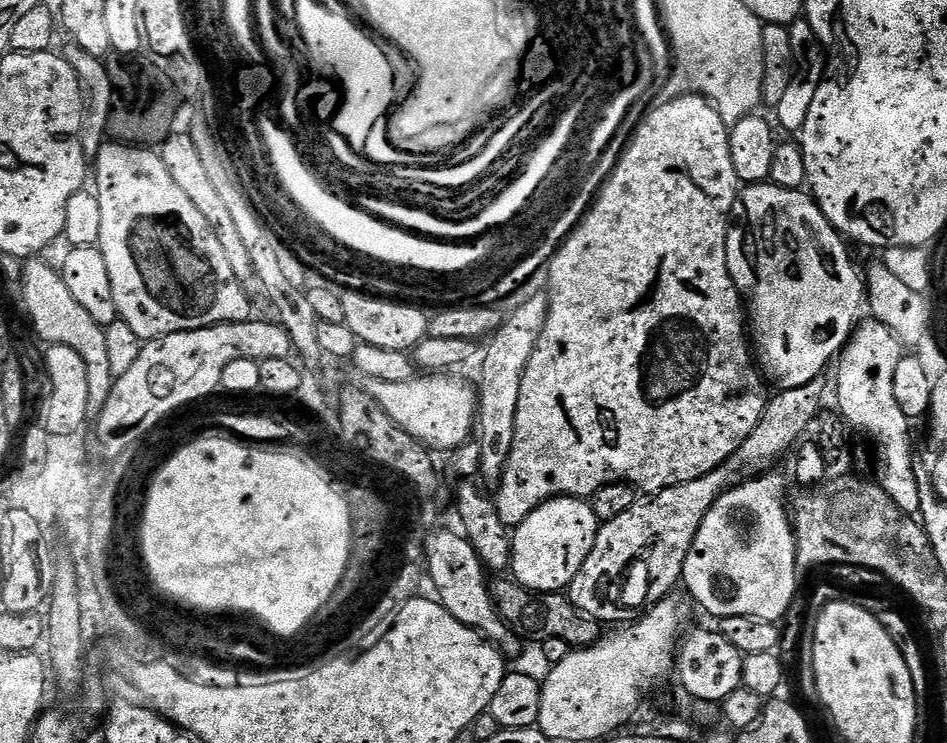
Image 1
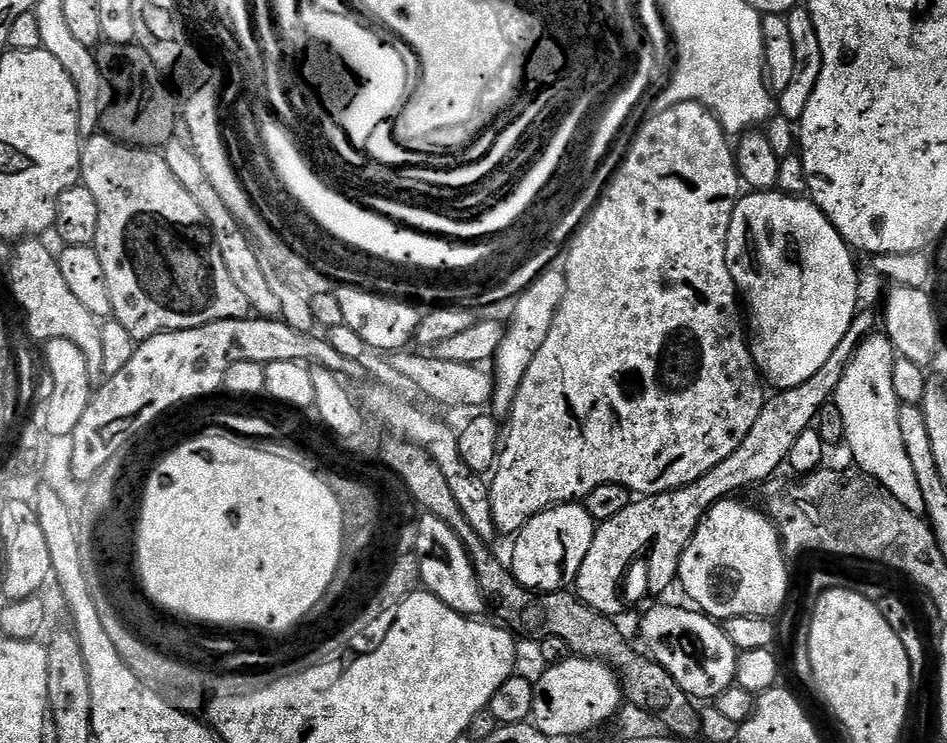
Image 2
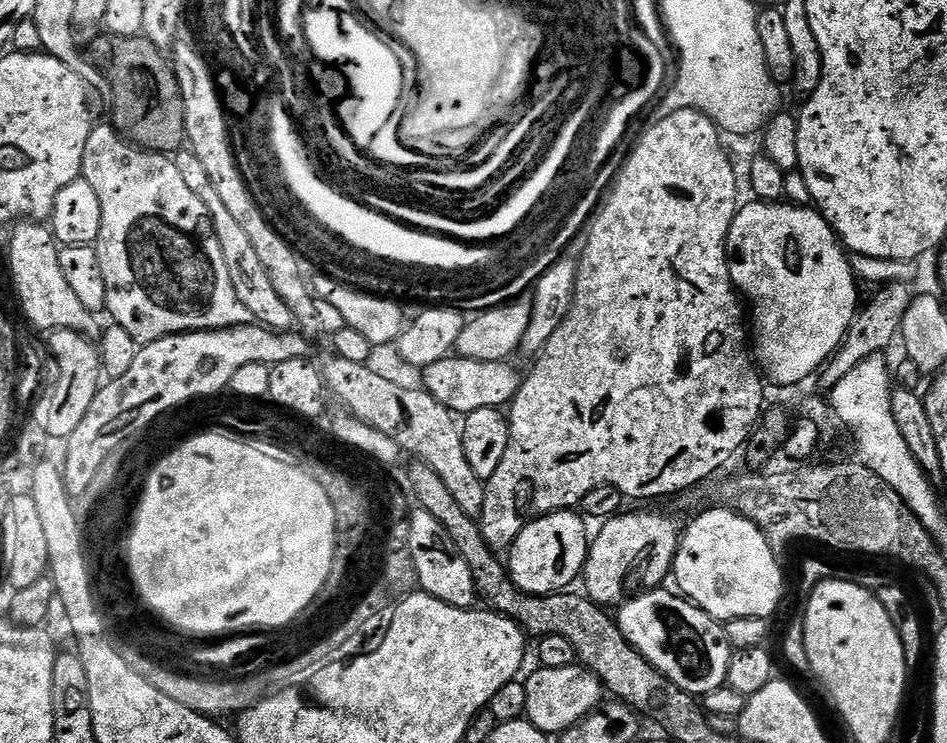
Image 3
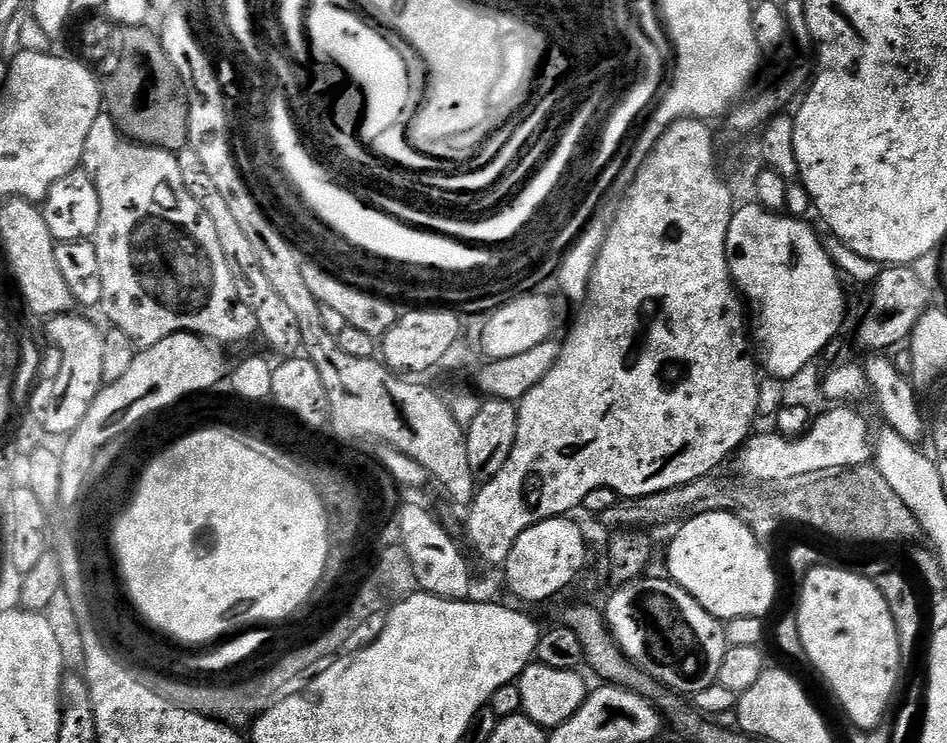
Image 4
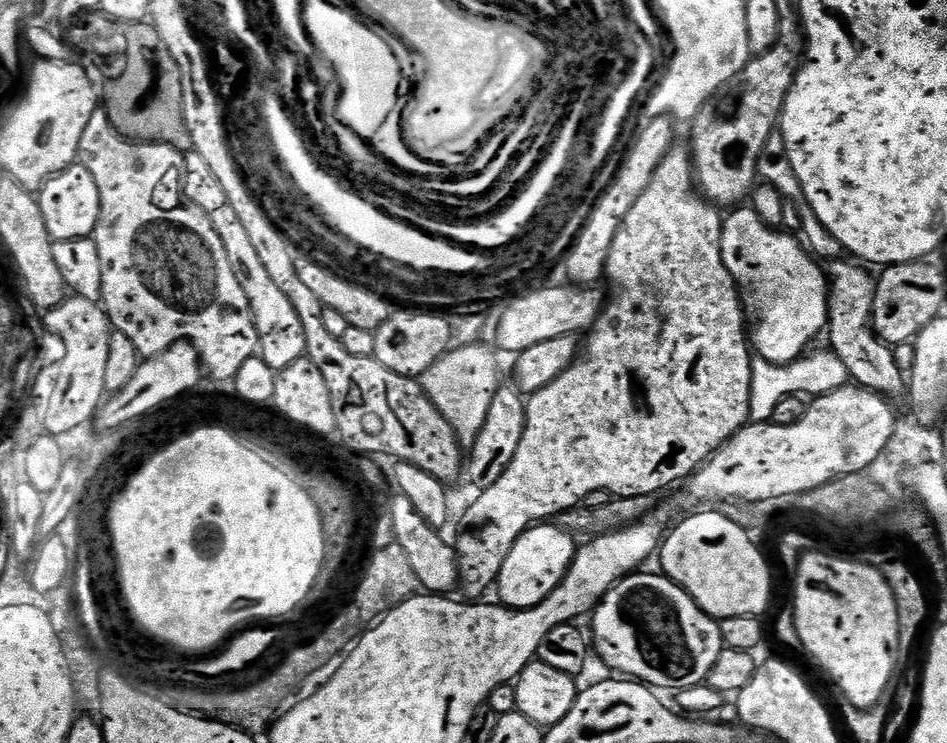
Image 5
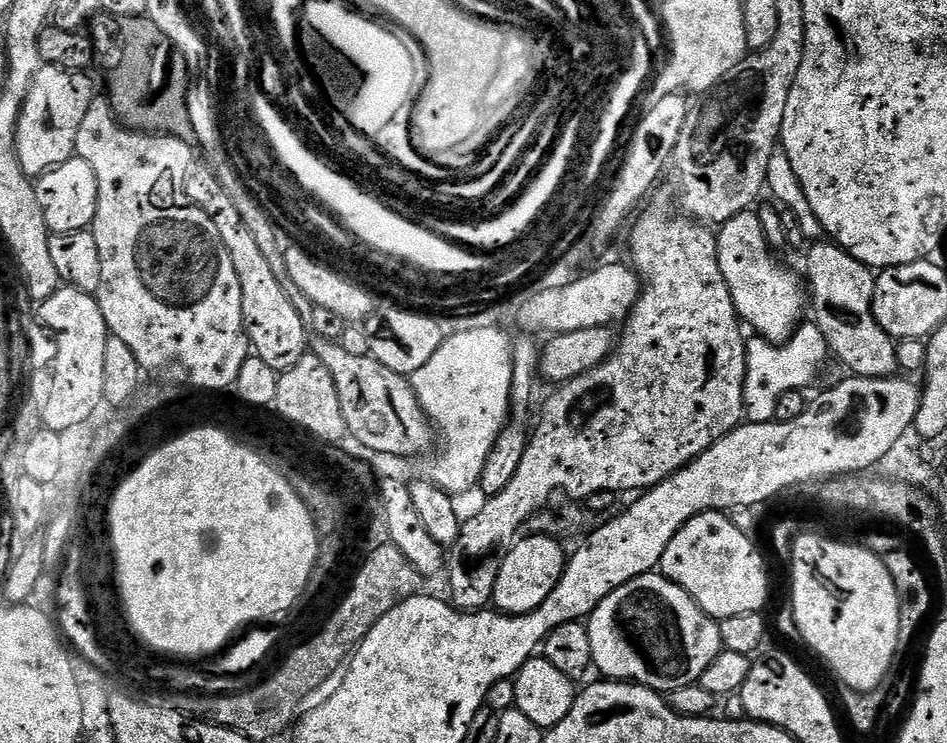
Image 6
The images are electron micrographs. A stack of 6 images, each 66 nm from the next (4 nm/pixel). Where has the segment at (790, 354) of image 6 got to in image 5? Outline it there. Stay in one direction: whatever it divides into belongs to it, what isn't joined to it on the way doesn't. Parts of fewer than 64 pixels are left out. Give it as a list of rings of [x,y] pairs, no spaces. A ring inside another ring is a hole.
[[[825,350],[817,356],[812,355],[805,354],[793,364],[775,364],[759,358],[753,359],[752,381],[750,382],[750,417],[753,421],[771,421],[775,417],[772,415],[775,414],[776,407],[795,392],[812,392],[813,397],[825,396],[827,392],[843,388],[849,383],[850,377],[846,366],[842,366],[835,352]]]

